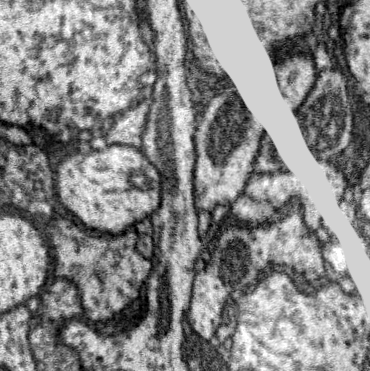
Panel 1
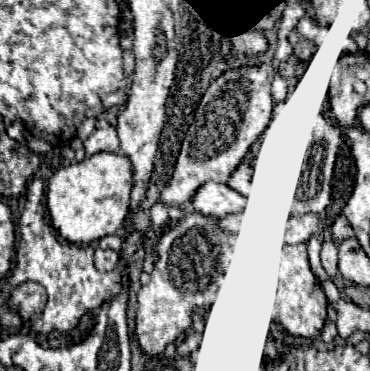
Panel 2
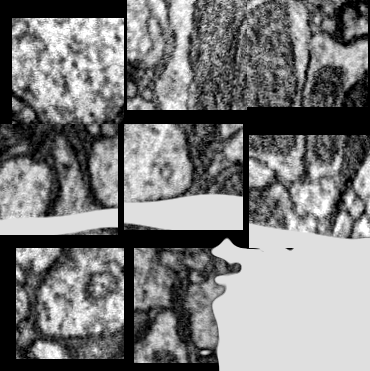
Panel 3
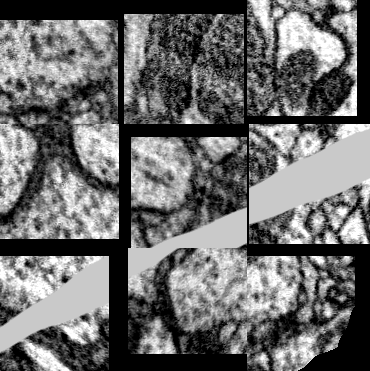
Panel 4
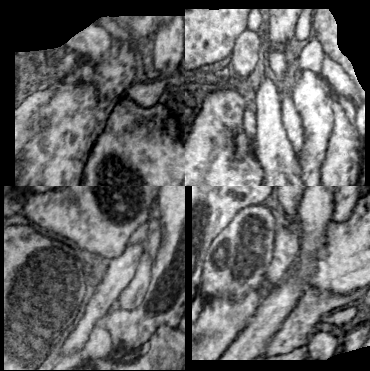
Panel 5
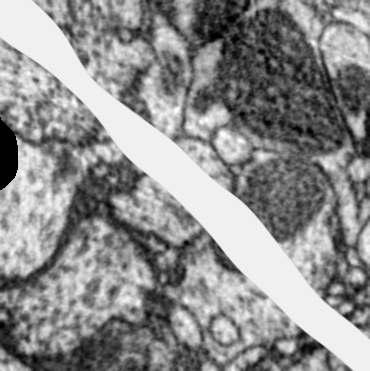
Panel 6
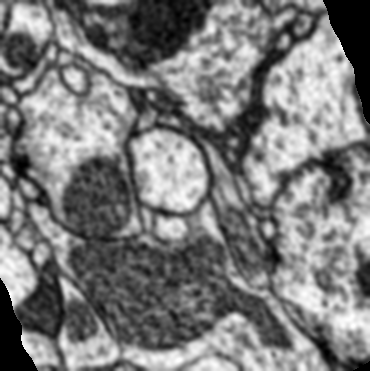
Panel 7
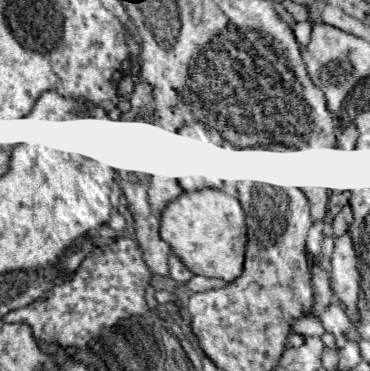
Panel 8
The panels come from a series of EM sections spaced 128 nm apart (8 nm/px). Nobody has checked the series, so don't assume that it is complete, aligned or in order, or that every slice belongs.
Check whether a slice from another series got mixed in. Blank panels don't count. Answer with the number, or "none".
5

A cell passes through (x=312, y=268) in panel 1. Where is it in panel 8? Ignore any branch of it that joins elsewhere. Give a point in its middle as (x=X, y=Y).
(x=238, y=327)

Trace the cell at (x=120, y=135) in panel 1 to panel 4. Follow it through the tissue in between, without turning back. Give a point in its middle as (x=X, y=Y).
(x=84, y=122)

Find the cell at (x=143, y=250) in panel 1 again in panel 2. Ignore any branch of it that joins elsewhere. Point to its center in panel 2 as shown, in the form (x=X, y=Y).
(x=103, y=260)

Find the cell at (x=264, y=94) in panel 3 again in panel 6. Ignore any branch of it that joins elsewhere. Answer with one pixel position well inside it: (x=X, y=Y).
(x=266, y=68)

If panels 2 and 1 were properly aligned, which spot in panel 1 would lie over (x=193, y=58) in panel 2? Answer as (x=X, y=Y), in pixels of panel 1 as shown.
(x=197, y=39)

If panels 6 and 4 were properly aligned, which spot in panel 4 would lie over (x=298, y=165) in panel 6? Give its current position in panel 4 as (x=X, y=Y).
(x=258, y=136)

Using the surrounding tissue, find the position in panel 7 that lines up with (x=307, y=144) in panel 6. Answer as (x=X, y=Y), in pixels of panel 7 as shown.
(x=97, y=243)

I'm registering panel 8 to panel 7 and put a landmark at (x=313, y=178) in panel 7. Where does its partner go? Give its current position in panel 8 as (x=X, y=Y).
(x=52, y=163)

